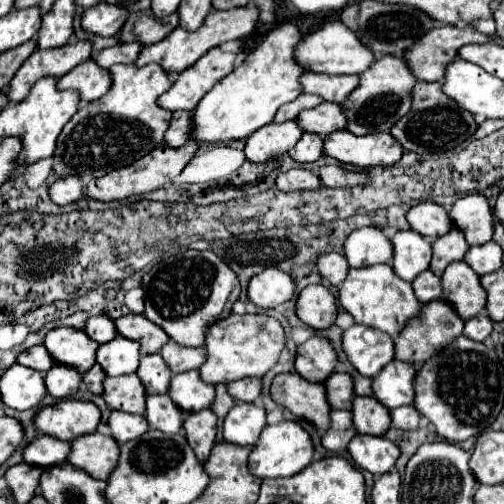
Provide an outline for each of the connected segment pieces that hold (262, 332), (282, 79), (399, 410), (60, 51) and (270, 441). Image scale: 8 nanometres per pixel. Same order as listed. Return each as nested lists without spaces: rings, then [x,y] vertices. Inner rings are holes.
[[[229,315],[227,319],[215,321],[207,329],[207,335],[205,335],[207,359],[199,367],[199,375],[205,383],[211,383],[211,385],[229,383],[229,381],[243,379],[243,377],[263,377],[277,363],[283,347],[285,347],[285,337],[283,337],[283,329],[277,319],[273,319],[269,315]]]
[[[289,21],[283,23],[279,27],[275,27],[273,31],[267,33],[267,37],[249,51],[249,55],[245,57],[245,61],[231,71],[231,75],[227,75],[227,79],[221,79],[205,97],[203,103],[199,103],[199,107],[193,111],[193,139],[197,141],[229,141],[229,139],[247,139],[253,131],[257,131],[259,127],[267,125],[273,121],[277,109],[293,99],[297,99],[299,93],[303,93],[303,85],[301,85],[301,75],[307,73],[307,69],[303,69],[297,61],[295,61],[295,49],[299,45],[299,41],[303,39],[301,29],[297,27],[297,23]]]
[[[407,405],[407,407],[395,407],[389,411],[391,413],[391,427],[395,429],[403,429],[403,431],[411,431],[417,427],[419,423],[419,413],[415,411],[413,405]]]
[[[77,39],[77,41],[71,41],[61,47],[53,47],[53,49],[37,49],[23,63],[23,67],[17,71],[15,79],[11,81],[9,91],[7,91],[9,99],[13,103],[23,101],[29,95],[29,89],[33,87],[33,83],[37,79],[47,77],[47,75],[63,77],[75,65],[89,59],[91,51],[93,51],[93,43],[87,39]]]
[[[281,421],[277,425],[267,425],[261,431],[259,441],[253,445],[253,451],[249,455],[249,471],[259,479],[291,477],[305,469],[311,463],[311,457],[313,445],[309,433],[297,421]]]

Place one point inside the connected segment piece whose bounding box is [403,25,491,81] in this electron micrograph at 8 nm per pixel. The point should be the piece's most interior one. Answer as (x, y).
(428, 60)

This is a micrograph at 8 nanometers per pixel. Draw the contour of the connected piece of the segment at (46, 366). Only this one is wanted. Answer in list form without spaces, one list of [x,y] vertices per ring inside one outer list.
[[[35,345],[35,347],[29,347],[23,351],[23,355],[17,357],[17,363],[19,365],[25,365],[25,367],[31,367],[35,371],[49,371],[51,365],[53,365],[53,359],[51,355],[47,353],[47,349],[43,345]]]

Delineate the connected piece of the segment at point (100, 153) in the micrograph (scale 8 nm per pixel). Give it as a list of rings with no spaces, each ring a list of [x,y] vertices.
[[[157,63],[145,67],[115,65],[109,71],[113,75],[113,87],[101,99],[81,107],[59,135],[53,169],[61,177],[99,177],[141,159],[165,143],[165,131],[171,123],[173,111],[159,107],[157,99],[173,85],[169,73]]]

